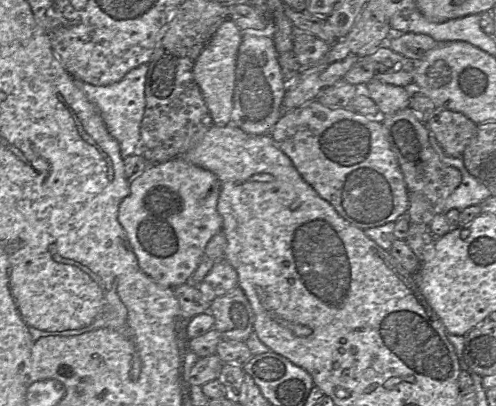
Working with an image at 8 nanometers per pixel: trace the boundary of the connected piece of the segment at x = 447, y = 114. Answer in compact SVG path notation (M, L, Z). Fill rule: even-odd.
M436 108L427 125L444 153L456 158L462 158L478 128L462 113L444 108Z

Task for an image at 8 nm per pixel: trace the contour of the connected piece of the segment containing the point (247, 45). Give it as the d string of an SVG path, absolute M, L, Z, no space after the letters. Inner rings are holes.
M243 33L238 49L231 124L250 135L270 134L283 114L286 81L269 33Z

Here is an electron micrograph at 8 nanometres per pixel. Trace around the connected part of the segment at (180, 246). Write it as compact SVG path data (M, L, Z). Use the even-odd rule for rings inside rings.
M183 158L149 164L141 175L130 181L129 194L121 201L118 221L125 231L140 269L157 284L175 288L187 283L198 267L209 240L222 231L222 217L217 210L220 182L211 171Z

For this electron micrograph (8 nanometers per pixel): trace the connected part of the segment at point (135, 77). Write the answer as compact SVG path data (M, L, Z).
M141 64L131 69L120 81L104 86L75 80L80 90L99 110L109 133L118 141L123 159L140 151L140 128L146 103L147 71L148 64Z

